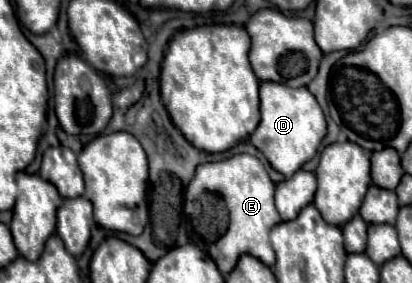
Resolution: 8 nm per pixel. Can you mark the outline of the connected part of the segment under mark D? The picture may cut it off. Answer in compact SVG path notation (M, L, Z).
M265 84L259 86L261 100L261 120L255 132L249 136L249 142L259 148L271 166L283 176L297 172L307 160L311 160L327 132L327 122L321 106L307 87L291 88L287 84Z

